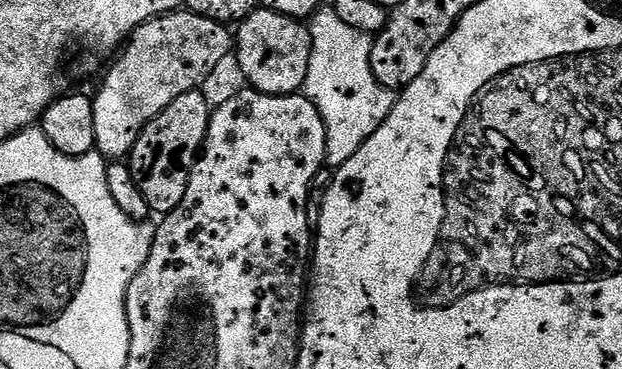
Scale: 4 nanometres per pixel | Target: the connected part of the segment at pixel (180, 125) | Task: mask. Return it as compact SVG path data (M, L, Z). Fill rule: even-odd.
M197 89L184 96L176 96L164 112L157 114L142 129L142 135L128 155L132 180L136 180L136 188L140 188L144 200L148 200L148 208L155 215L171 214L180 200L184 200L184 192L188 192L188 180L206 140L212 113L212 102L202 93Z

